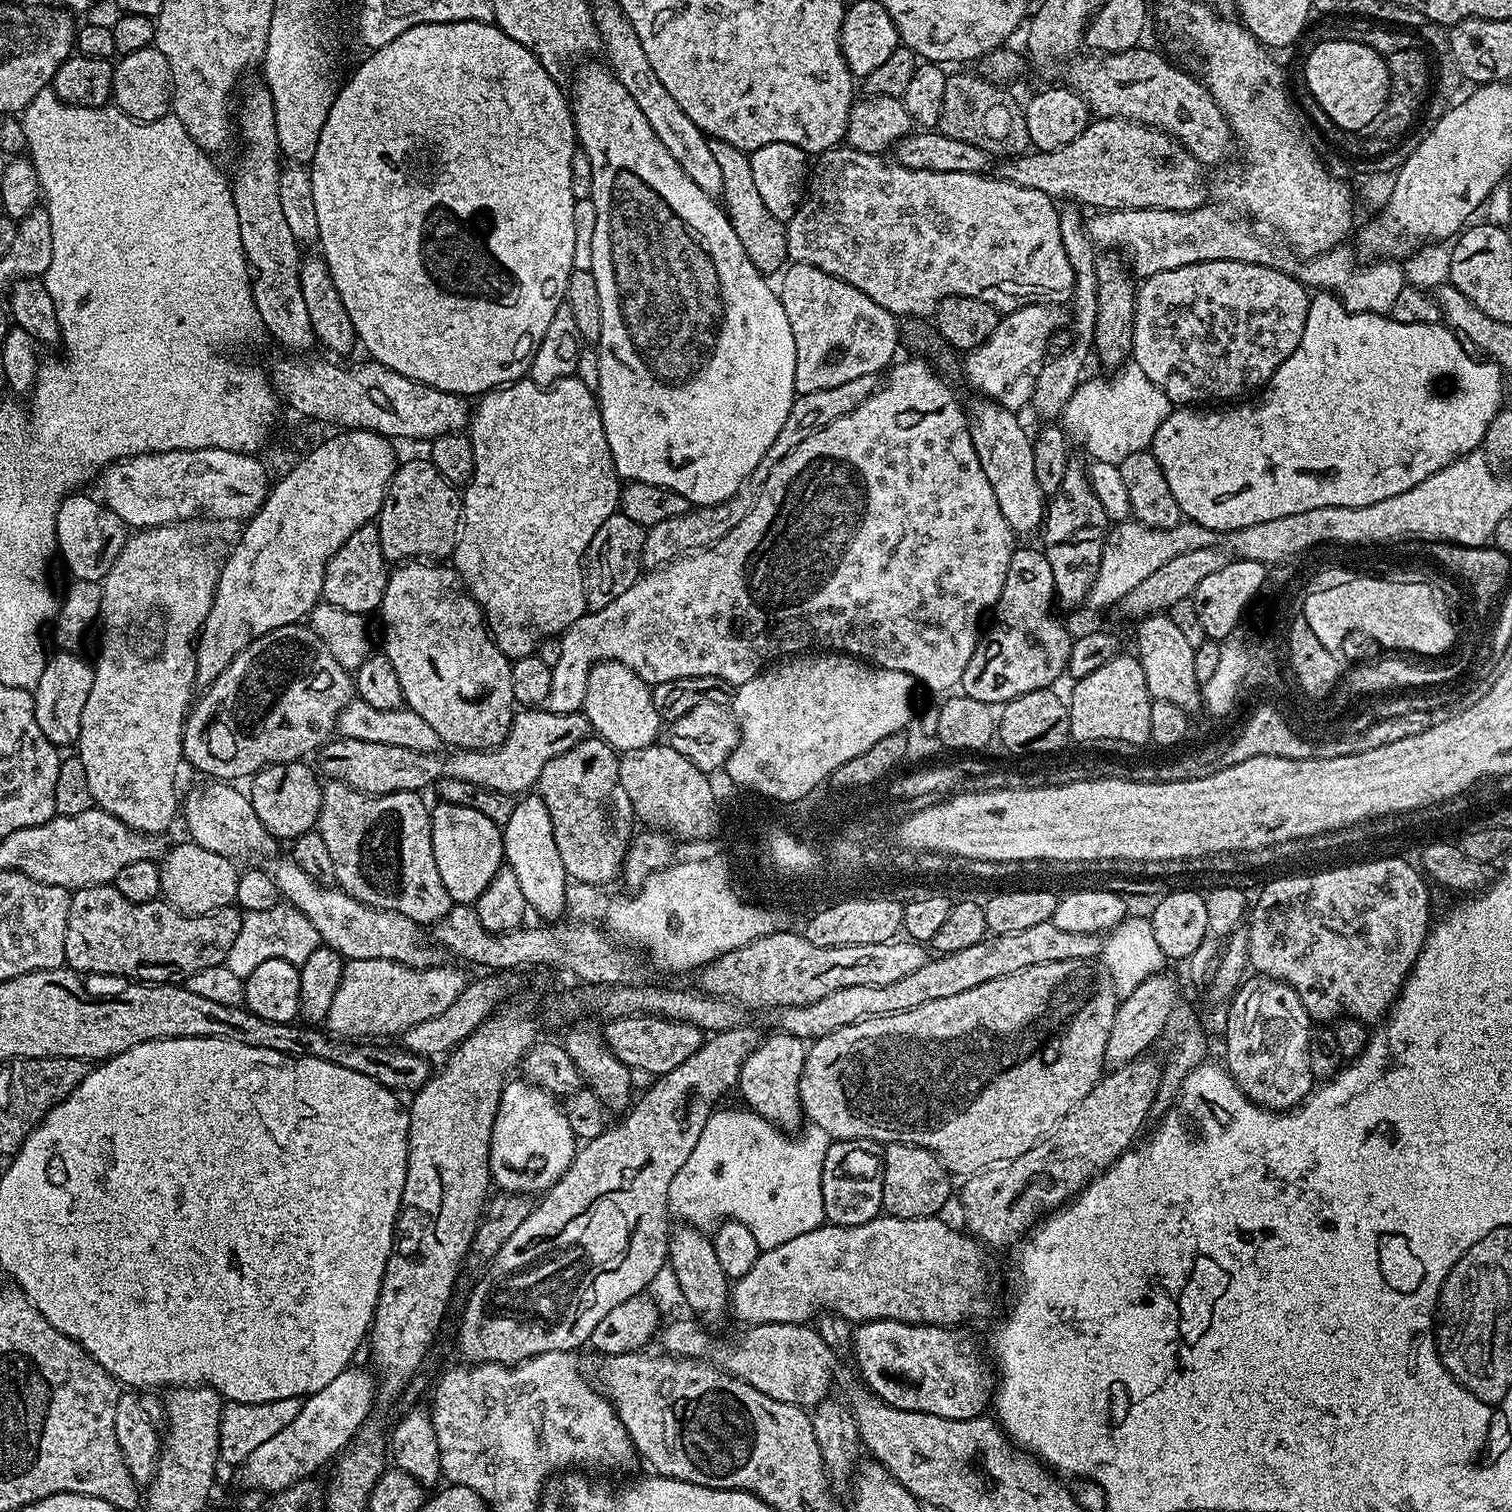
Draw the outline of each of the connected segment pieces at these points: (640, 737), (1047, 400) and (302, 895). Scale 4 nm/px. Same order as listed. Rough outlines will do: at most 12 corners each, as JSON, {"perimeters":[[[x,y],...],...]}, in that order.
{"perimeters":[[[617,660],[593,664],[582,711],[620,754],[657,743],[651,687]],[[1075,203],[1058,230],[1074,270],[1072,341],[1045,359],[1030,408],[1063,417],[1096,342],[1097,245]],[[291,858],[266,871],[345,961],[435,968],[441,949],[406,914],[319,884]]]}

